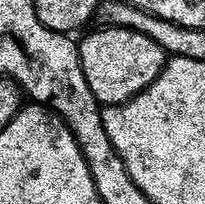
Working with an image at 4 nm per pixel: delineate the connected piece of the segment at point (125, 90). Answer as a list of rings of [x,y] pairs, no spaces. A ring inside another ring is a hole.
[[[96,27],[88,32],[78,41],[82,72],[86,74],[86,83],[90,83],[90,91],[94,91],[101,106],[121,105],[123,101],[131,101],[146,86],[154,83],[154,79],[158,79],[164,70],[166,54],[162,47],[158,47],[158,43],[154,43],[154,39],[133,29]]]

